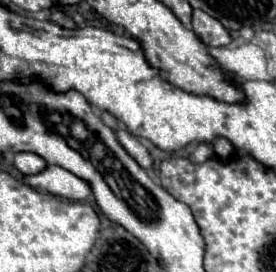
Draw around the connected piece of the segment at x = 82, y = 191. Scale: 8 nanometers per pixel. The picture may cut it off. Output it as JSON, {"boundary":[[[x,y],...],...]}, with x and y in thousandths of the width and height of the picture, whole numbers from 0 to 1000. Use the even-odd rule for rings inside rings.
{"boundary":[[[174,607],[152,636],[94,651],[94,673],[116,680],[123,695],[152,695],[254,739],[304,739],[333,717],[326,680],[312,665],[210,607]]]}

